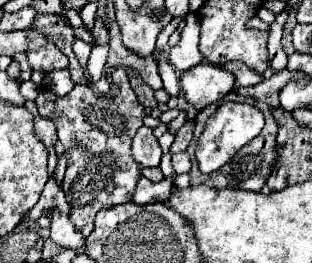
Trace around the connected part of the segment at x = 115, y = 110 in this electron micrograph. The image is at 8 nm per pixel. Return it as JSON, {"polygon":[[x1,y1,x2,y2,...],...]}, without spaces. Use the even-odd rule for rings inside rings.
{"polygon":[[118,67,112,71,110,85,116,85,116,95,98,95,88,85,76,85,64,97,54,95,52,91,42,91,36,99,40,115,54,121,58,127,58,141,66,149,68,167,62,181,62,191,70,203,70,219,84,237,92,233,98,211,132,201,140,179,140,167,130,153,130,145,134,133,142,127,144,107,136,99,124,69]]}

